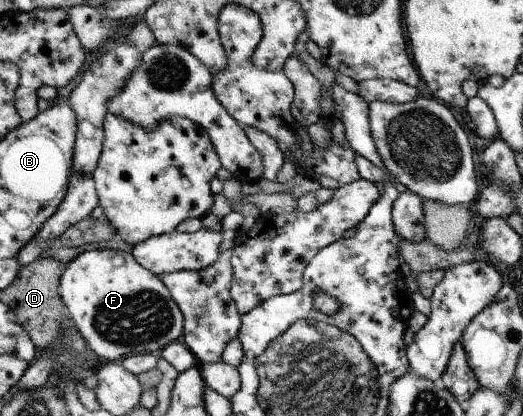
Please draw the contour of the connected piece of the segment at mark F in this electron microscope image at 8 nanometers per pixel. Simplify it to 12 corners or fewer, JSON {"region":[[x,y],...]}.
{"region":[[132,253],[79,254],[57,291],[97,358],[156,354],[183,333]]}

